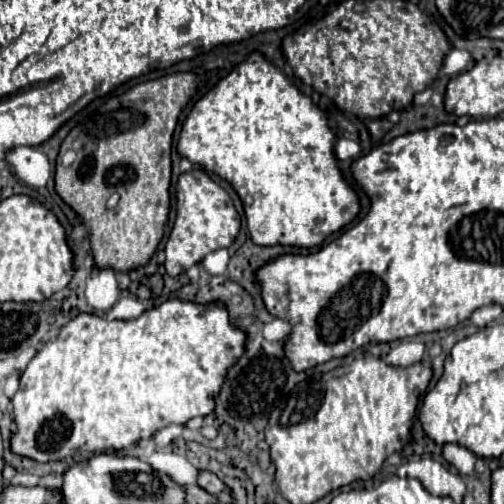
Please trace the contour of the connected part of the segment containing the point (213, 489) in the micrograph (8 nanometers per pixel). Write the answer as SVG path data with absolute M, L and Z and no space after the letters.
M200 471L198 485L202 489L206 489L208 493L212 493L212 495L222 495L222 493L230 495L230 487L222 479L218 479L214 473L210 473L210 471Z

